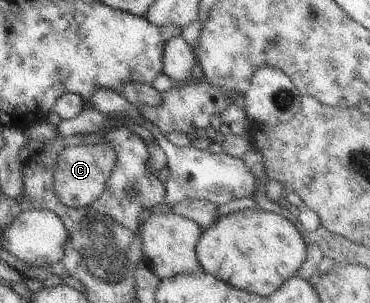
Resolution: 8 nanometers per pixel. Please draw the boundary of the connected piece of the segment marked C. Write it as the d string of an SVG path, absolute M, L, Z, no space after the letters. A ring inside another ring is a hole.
M108 142L66 147L58 155L55 166L55 193L62 204L70 208L88 208L105 191L111 172L115 169L118 154Z

